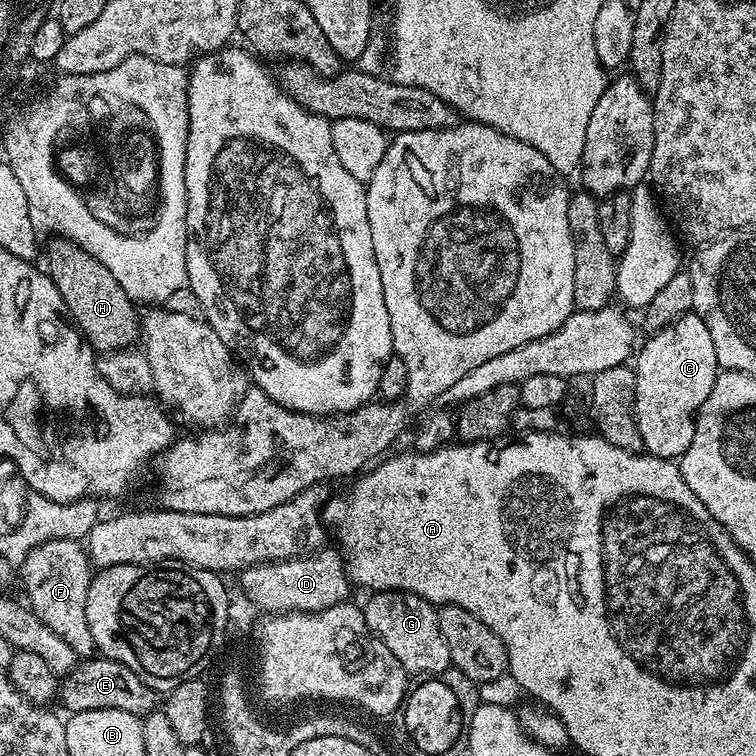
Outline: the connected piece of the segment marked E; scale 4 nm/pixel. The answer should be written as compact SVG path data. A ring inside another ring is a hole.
M88 658L77 663L76 669L69 676L63 677L58 684L58 700L68 707L69 713L86 710L126 710L138 717L145 717L157 711L158 693L150 687L143 676L134 674L122 662L103 658Z

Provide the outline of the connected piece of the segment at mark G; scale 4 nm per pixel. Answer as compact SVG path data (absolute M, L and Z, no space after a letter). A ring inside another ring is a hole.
M372 592L369 597L362 604L366 626L384 643L386 650L402 662L405 672L417 672L420 678L436 678L452 668L450 649L438 626L437 605L409 592Z

